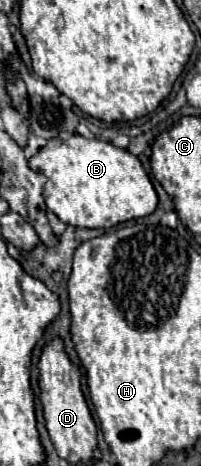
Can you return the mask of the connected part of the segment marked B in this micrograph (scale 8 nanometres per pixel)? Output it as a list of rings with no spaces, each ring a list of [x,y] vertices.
[[[71,135],[67,141],[49,139],[35,157],[29,159],[29,167],[37,173],[43,173],[49,183],[45,183],[45,203],[51,213],[55,213],[63,223],[87,229],[111,229],[119,223],[151,215],[157,207],[157,193],[145,173],[141,161],[125,149],[115,147],[109,141],[85,139],[81,135]]]

